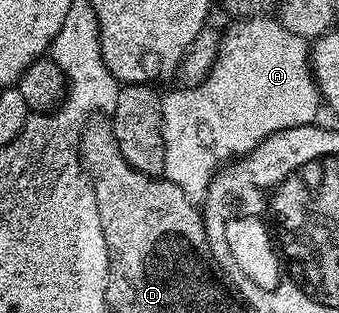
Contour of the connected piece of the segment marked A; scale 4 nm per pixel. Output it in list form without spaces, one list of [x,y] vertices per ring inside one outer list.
[[[273,16],[237,20],[232,24],[234,26],[229,31],[227,29],[224,31],[217,59],[212,68],[209,69],[209,75],[206,76],[205,81],[201,82],[198,86],[177,88],[181,90],[173,90],[169,95],[166,93],[161,99],[161,107],[163,108],[163,144],[165,145],[164,177],[175,184],[179,184],[179,188],[183,188],[183,192],[187,192],[187,196],[194,200],[204,199],[208,195],[213,175],[222,166],[251,153],[264,138],[271,136],[275,132],[283,132],[287,128],[295,128],[296,126],[314,125],[318,121],[317,113],[320,112],[321,106],[323,110],[321,91],[318,90],[317,82],[313,78],[311,46],[306,38],[288,30],[284,24]]]

